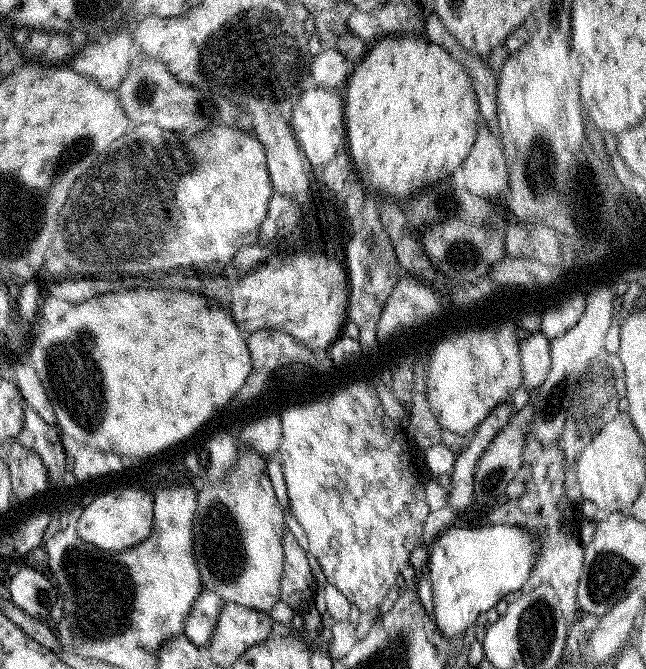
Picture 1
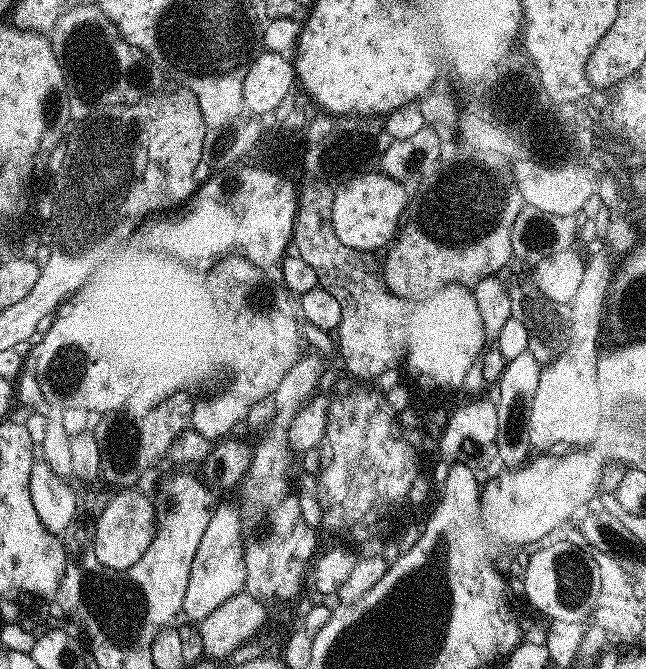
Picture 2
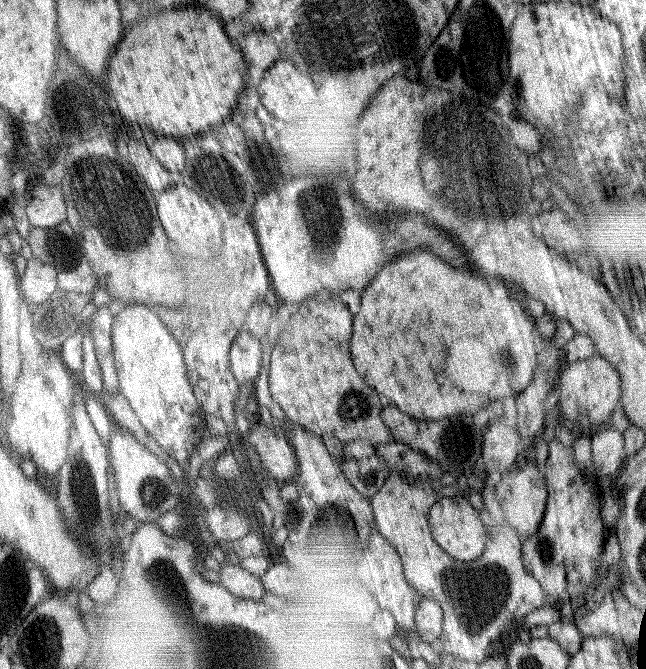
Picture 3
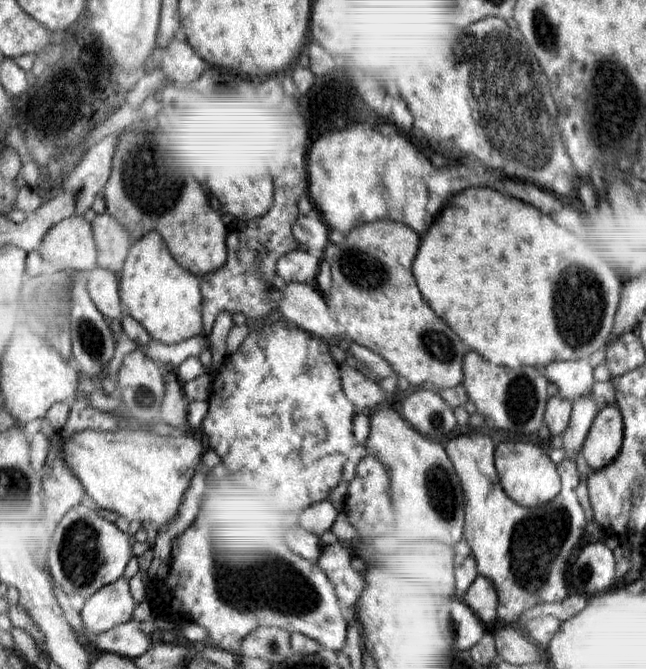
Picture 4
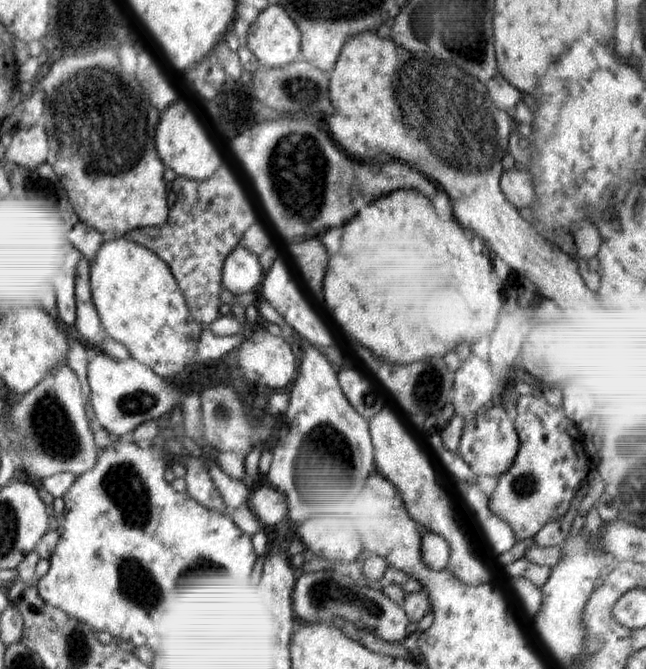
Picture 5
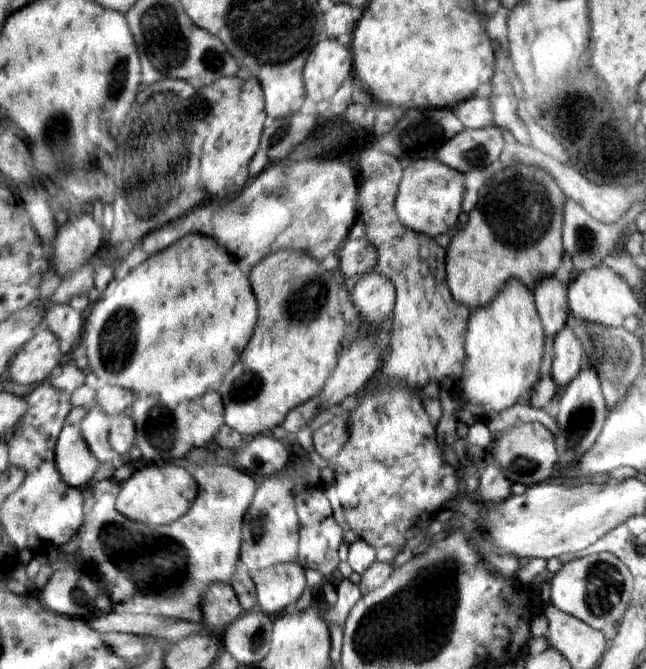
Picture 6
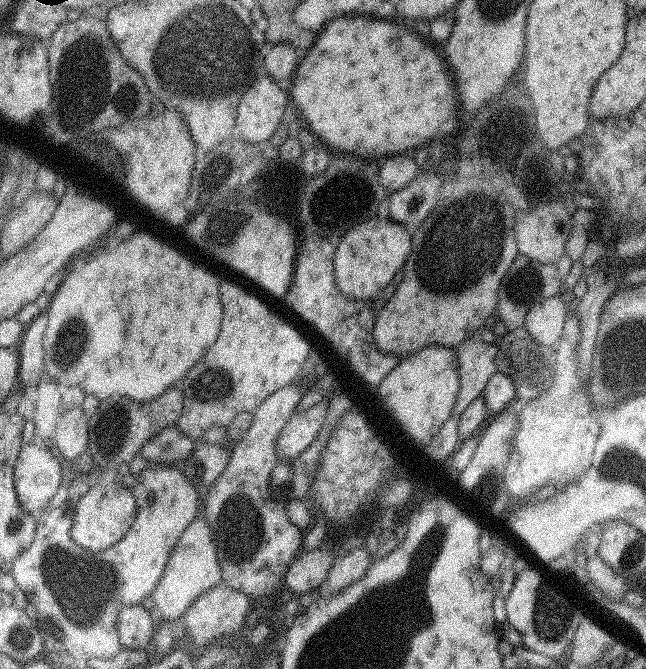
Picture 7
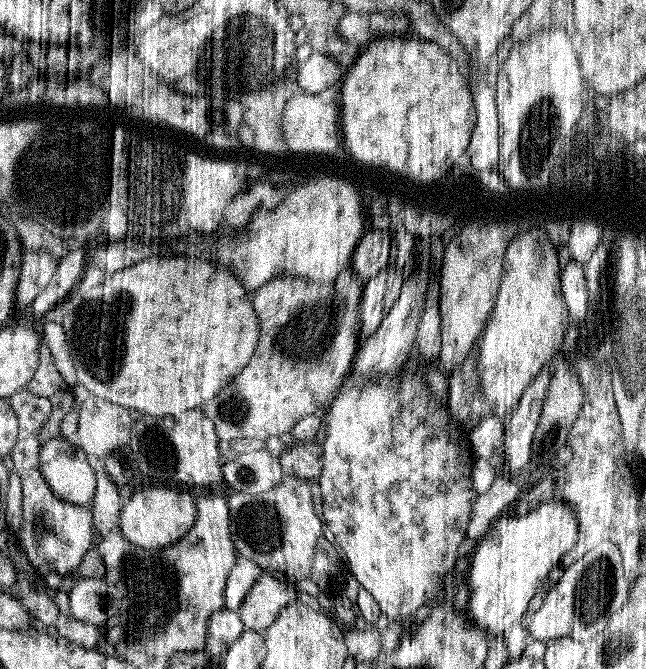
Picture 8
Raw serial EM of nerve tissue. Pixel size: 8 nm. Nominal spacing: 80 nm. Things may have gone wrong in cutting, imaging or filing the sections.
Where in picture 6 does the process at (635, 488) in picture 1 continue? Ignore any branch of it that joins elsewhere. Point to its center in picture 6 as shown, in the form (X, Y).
(639, 436)

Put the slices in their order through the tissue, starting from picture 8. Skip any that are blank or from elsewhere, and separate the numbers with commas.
8, 1, 4, 6, 2, 7, 3, 5

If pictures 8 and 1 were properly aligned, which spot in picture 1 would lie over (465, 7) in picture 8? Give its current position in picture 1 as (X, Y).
(467, 16)

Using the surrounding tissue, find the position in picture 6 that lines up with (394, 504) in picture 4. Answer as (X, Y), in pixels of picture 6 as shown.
(304, 540)

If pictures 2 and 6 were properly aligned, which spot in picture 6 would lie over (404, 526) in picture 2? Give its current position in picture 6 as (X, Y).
(418, 529)

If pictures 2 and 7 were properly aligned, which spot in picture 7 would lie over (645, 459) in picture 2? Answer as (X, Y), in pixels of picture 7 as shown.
(636, 509)

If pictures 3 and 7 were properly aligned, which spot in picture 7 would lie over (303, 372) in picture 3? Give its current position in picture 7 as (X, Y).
(272, 342)

